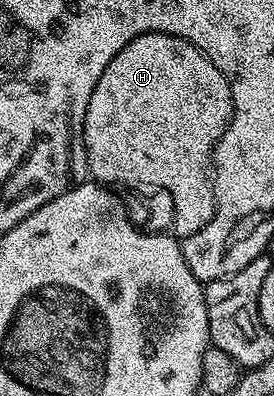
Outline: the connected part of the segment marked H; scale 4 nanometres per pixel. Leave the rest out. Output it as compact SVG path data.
M140 34L131 44L124 46L103 68L103 76L99 76L99 84L95 84L95 90L91 92L91 100L87 104L87 112L83 120L83 140L85 141L85 151L87 152L87 164L89 174L98 183L103 180L109 182L157 182L162 186L169 186L173 197L177 200L177 231L182 240L190 238L199 228L203 228L211 220L215 209L213 200L213 187L211 185L211 167L213 165L213 149L217 147L217 142L223 136L223 132L229 127L229 122L233 120L233 93L229 87L229 82L215 68L215 64L199 48L195 48L187 39L176 38L173 34Z

